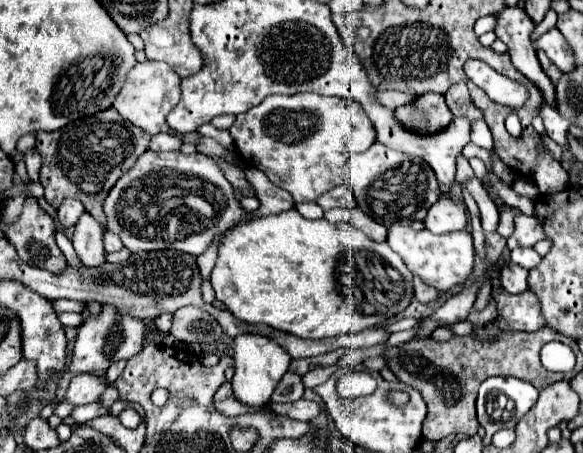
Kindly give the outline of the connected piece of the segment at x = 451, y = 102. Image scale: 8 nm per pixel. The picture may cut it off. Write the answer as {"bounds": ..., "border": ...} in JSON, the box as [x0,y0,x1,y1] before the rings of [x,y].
{"bounds":[445,84,483,124],"border":[[[453,84],[453,86],[445,92],[445,100],[447,100],[447,106],[449,106],[449,110],[453,112],[453,116],[457,116],[457,118],[467,118],[471,124],[473,124],[475,120],[483,120],[483,114],[481,114],[481,110],[473,104],[473,100],[471,100],[465,84]]]}

